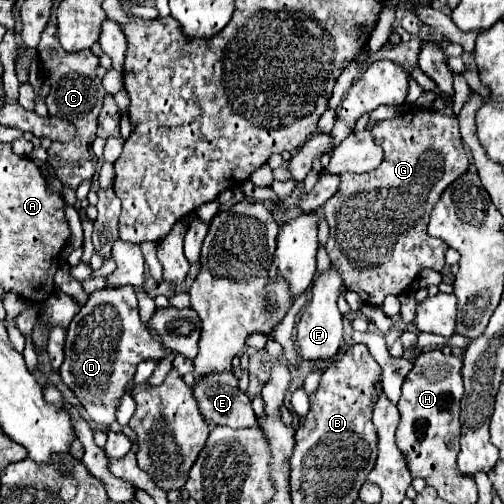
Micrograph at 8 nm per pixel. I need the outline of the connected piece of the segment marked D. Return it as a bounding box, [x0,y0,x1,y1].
[60,286,164,426]

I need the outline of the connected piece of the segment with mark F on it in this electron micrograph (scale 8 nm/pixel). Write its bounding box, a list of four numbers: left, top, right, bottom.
[296,268,344,360]

